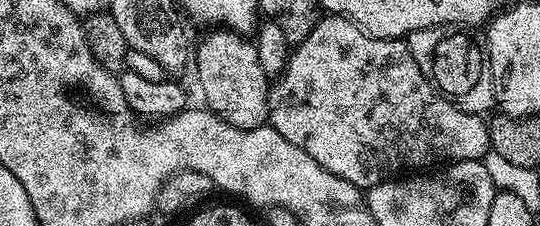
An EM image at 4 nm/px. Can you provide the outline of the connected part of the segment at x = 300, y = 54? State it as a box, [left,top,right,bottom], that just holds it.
[268,16,491,188]

